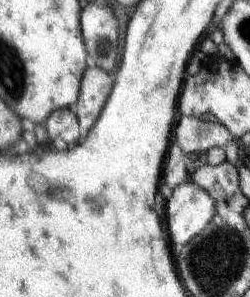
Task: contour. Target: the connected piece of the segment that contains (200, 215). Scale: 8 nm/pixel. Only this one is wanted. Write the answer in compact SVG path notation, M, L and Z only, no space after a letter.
M194 182L175 187L166 208L169 241L174 250L200 235L215 214L214 200Z

